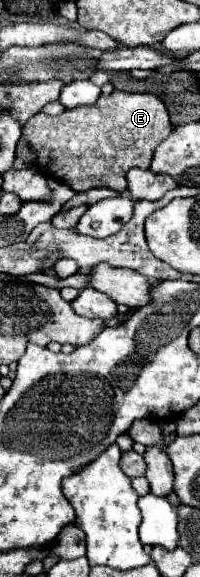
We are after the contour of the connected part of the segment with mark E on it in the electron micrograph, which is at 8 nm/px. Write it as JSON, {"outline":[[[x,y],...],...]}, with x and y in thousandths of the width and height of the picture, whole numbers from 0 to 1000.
{"outline":[[[565,158],[555,165],[505,165],[465,182],[405,182],[385,189],[335,189],[285,203],[185,196],[155,203],[115,224],[115,241],[185,265],[185,293],[225,307],[305,307],[375,331],[445,331],[475,324],[545,324],[575,331],[635,331],[635,296],[665,289],[745,293],[775,255],[835,241],[865,227],[835,185],[805,172],[735,161],[625,161]]]}

